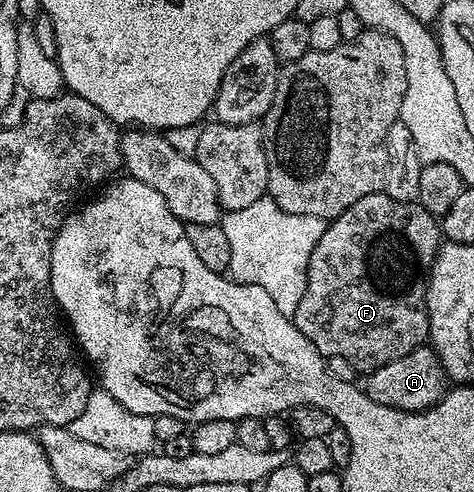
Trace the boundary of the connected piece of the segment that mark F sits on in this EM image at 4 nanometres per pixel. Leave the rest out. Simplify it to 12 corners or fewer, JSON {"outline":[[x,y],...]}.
{"outline":[[374,192],[324,227],[295,325],[366,374],[428,343],[441,224]]}

